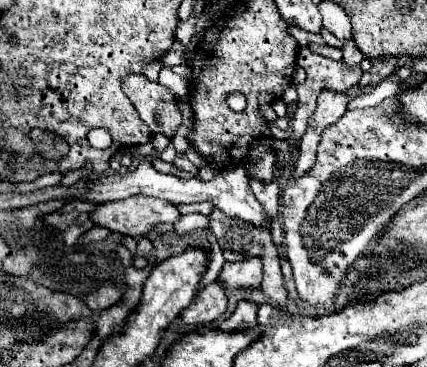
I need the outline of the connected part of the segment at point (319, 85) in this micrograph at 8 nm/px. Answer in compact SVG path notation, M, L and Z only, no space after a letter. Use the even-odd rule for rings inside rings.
M299 48L299 54L297 54L297 64L301 68L305 68L307 72L307 80L303 84L297 86L297 92L299 92L299 100L293 108L293 118L291 118L291 138L295 142L295 148L299 146L305 130L307 130L307 120L311 118L311 114L315 112L315 104L317 104L317 98L323 90L333 90L333 92L345 92L349 90L351 86L355 86L361 78L361 68L347 68L343 62L335 62L335 60L329 60L325 56L319 56L319 54L313 54L309 48Z

